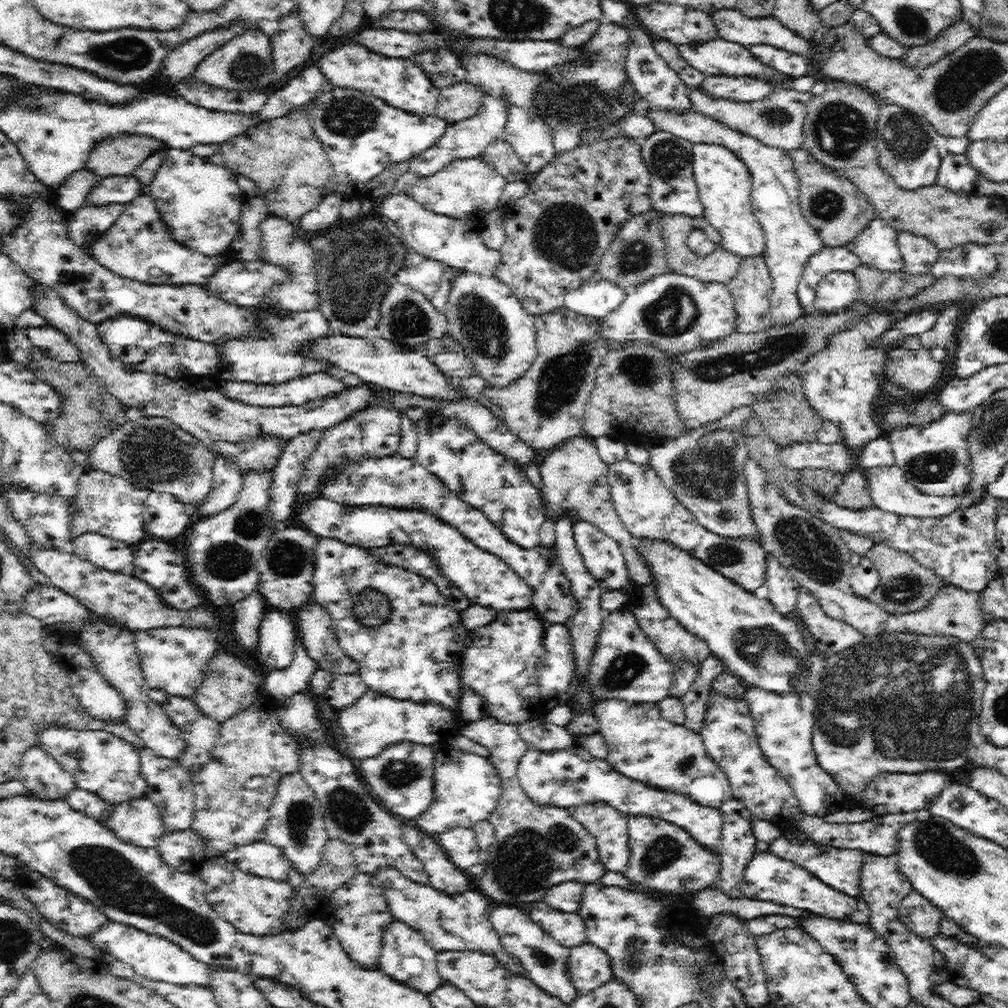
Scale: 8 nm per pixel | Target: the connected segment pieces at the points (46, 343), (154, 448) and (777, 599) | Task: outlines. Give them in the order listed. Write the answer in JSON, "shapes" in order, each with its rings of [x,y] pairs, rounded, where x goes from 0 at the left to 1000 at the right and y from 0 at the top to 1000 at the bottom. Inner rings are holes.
{"shapes":[[[[53,323],[28,324],[26,331],[34,343],[49,346],[50,351],[58,358],[79,358],[79,349],[76,342]]],[[[135,411],[120,420],[114,427],[105,432],[93,442],[88,449],[92,456],[92,464],[107,470],[121,473],[131,478],[133,482],[144,485],[146,489],[161,487],[171,490],[182,500],[189,498],[196,500],[204,495],[210,486],[215,452],[202,442],[200,436],[194,435],[190,429],[183,427],[179,421],[162,412],[142,413]]],[[[763,550],[764,562],[761,567],[760,583],[762,583],[761,594],[766,598],[772,608],[780,611],[791,604],[793,583],[782,569],[782,566]]]]}

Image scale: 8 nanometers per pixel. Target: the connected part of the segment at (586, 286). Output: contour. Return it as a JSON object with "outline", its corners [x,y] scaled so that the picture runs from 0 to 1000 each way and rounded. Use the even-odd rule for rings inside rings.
{"outline":[[[590,276],[565,288],[561,296],[561,304],[576,314],[598,316],[609,310],[621,294],[615,283]]]}

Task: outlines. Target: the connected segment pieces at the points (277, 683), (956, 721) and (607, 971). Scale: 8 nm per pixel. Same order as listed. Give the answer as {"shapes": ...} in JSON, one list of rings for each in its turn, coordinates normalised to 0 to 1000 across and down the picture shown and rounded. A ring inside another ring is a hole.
{"shapes":[[[[296,625],[290,659],[280,665],[270,665],[266,669],[263,679],[264,690],[279,698],[282,692],[308,683],[308,679],[316,665],[314,655],[308,651],[302,633]]],[[[891,625],[889,627],[877,627],[867,629],[865,631],[857,632],[856,635],[849,641],[841,643],[839,646],[835,645],[826,650],[819,650],[816,668],[814,669],[814,678],[813,679],[813,686],[808,691],[810,695],[809,704],[809,720],[808,728],[806,728],[806,736],[808,736],[808,744],[813,749],[813,760],[817,761],[827,772],[829,776],[837,781],[840,786],[849,791],[855,785],[867,768],[871,766],[899,766],[901,768],[911,768],[928,766],[931,764],[952,764],[958,756],[964,754],[964,748],[967,742],[977,735],[977,732],[971,727],[971,713],[975,697],[975,685],[978,681],[978,669],[976,667],[972,654],[968,651],[963,637],[950,633],[944,629],[921,629],[919,631],[912,631],[909,627],[904,625]],[[889,752],[899,756],[907,756],[909,764],[889,764]]],[[[581,935],[566,939],[565,943],[564,963],[575,987],[590,982],[608,970],[609,954],[600,940]]]]}

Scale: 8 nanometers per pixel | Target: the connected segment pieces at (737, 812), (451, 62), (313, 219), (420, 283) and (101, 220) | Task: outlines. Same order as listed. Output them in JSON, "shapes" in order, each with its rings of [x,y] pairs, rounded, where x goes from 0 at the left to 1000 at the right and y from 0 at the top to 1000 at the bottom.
{"shapes":[[[[726,790],[722,794],[718,794],[711,803],[716,809],[715,823],[715,845],[716,845],[716,871],[712,875],[711,880],[716,881],[720,887],[726,889],[735,889],[734,879],[736,877],[738,863],[742,861],[742,857],[748,849],[752,849],[752,831],[748,829],[746,817],[751,813],[751,810],[738,798],[735,794]]],[[[436,50],[413,55],[411,59],[420,63],[421,69],[428,74],[433,85],[448,85],[463,79],[464,68],[454,55]]],[[[331,188],[320,194],[294,222],[298,232],[310,232],[329,222],[337,214],[337,204],[344,194]]],[[[424,254],[411,255],[410,260],[399,271],[395,272],[394,280],[407,283],[411,288],[429,294],[437,282],[440,272],[440,261],[434,256]]],[[[126,201],[109,204],[81,204],[72,210],[66,219],[65,232],[77,246],[83,247],[85,253],[97,256],[93,246],[101,239],[114,223],[117,215],[125,208]]]]}

